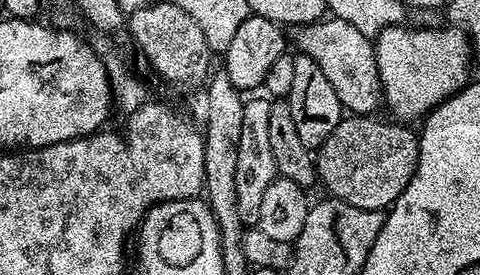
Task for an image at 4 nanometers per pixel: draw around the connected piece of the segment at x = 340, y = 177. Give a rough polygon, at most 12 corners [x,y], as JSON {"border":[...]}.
{"border":[[351,114],[315,154],[318,181],[363,210],[392,207],[418,133]]}

